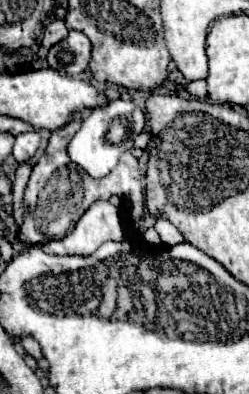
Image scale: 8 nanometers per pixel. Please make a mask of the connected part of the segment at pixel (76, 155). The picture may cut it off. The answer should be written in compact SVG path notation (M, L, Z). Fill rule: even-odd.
M124 99L110 101L108 105L102 105L102 107L92 109L92 113L84 119L80 131L74 135L74 139L72 139L70 145L68 145L68 155L70 155L72 161L76 161L88 175L92 175L92 177L104 177L104 175L108 175L108 173L116 167L118 157L120 157L124 151L128 151L128 149L134 147L134 137L136 137L138 133L142 133L142 131L144 131L144 113L142 113L142 109L140 109L134 101L124 101ZM116 117L128 119L128 123L130 123L130 137L128 137L126 141L118 143L118 145L112 145L112 143L106 141L106 133L108 133L110 123L112 123Z

